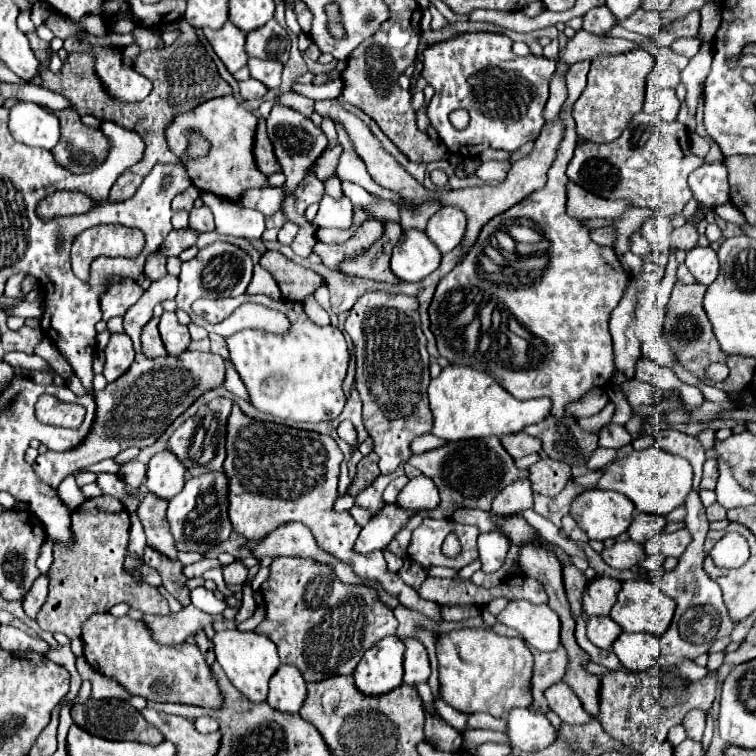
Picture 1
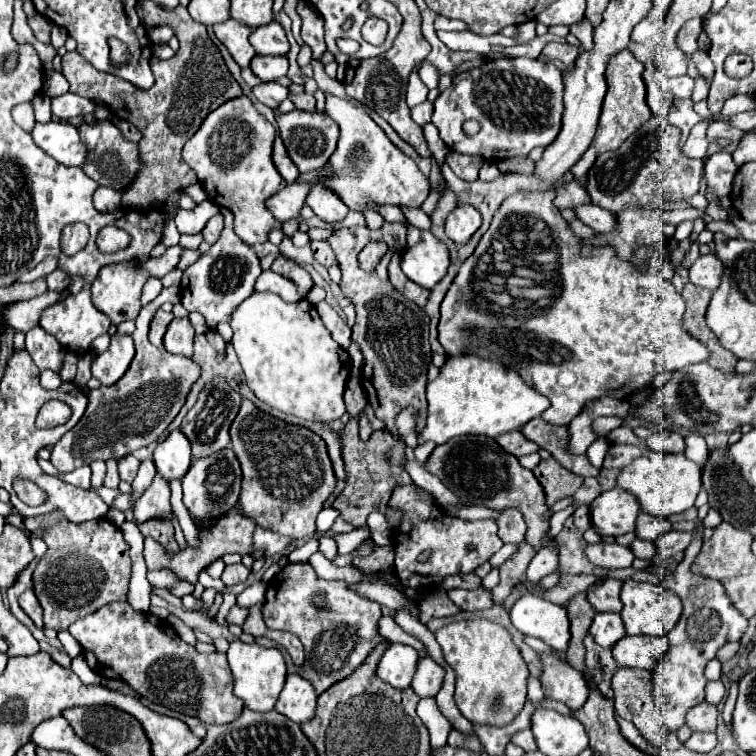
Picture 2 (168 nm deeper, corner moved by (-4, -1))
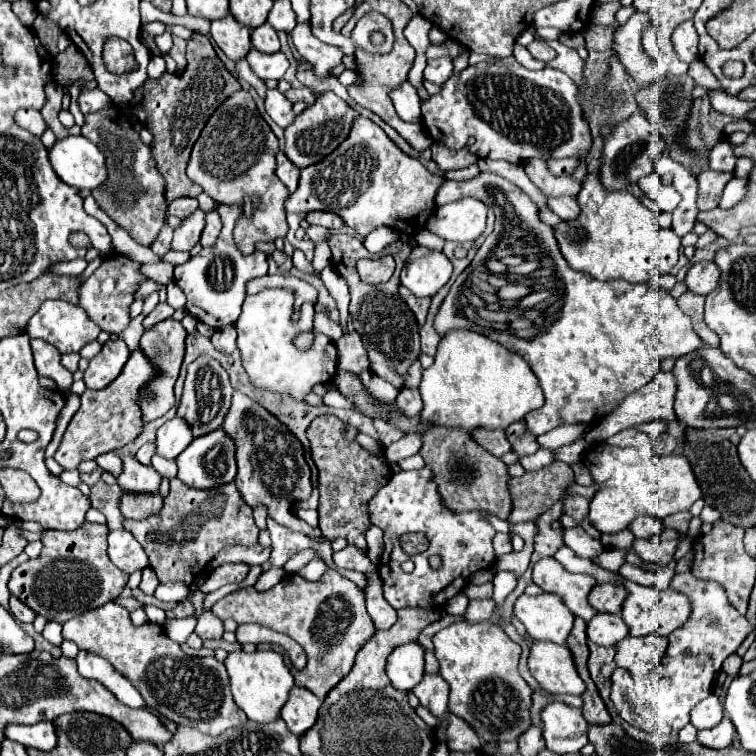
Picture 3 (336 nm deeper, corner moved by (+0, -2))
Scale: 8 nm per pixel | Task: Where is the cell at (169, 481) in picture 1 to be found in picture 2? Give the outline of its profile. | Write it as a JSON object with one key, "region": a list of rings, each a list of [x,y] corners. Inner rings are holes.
{"region":[[[180,430],[170,432],[170,436],[156,446],[154,464],[156,464],[158,474],[164,480],[168,480],[168,482],[174,478],[182,480],[192,464],[188,438],[184,438],[184,434]]]}

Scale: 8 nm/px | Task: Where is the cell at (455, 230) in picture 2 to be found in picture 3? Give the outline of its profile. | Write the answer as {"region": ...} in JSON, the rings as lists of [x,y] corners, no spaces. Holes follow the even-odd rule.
{"region":[[[464,197],[460,201],[438,207],[432,219],[428,219],[426,229],[444,241],[476,241],[486,229],[486,213],[488,207],[482,201]]]}

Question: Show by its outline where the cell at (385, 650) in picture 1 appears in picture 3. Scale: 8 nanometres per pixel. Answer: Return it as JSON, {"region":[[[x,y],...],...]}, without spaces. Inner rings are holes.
{"region":[[[406,643],[396,647],[388,657],[386,671],[396,689],[414,689],[424,677],[424,647],[420,643]]]}

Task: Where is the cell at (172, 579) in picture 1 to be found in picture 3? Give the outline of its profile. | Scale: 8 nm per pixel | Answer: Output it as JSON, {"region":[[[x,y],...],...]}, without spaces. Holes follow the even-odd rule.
{"region":[[[122,491],[120,497],[120,511],[124,517],[132,519],[144,519],[144,515],[152,515],[152,511],[160,511],[162,505],[160,493],[132,493]]]}

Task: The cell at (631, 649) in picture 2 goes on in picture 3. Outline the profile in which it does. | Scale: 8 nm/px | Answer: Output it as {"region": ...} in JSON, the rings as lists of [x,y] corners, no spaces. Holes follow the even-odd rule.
{"region":[[[660,635],[626,637],[616,645],[616,665],[632,675],[646,675],[660,663],[666,647],[668,639]]]}

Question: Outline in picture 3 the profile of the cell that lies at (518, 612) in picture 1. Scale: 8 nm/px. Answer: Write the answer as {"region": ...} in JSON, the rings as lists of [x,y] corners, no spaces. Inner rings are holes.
{"region":[[[540,593],[534,597],[520,595],[514,613],[534,641],[564,645],[574,623],[574,613],[554,593]]]}

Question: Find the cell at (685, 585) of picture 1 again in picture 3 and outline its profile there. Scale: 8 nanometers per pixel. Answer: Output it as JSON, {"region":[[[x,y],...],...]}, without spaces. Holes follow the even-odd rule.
{"region":[[[678,573],[670,587],[692,599],[692,615],[684,627],[678,627],[672,635],[668,635],[670,645],[662,657],[662,665],[654,669],[654,693],[668,701],[652,701],[652,707],[674,731],[678,731],[690,723],[690,709],[712,693],[714,675],[722,669],[726,657],[736,653],[754,627],[730,605],[724,587],[718,589],[718,583],[696,579],[690,573]]]}

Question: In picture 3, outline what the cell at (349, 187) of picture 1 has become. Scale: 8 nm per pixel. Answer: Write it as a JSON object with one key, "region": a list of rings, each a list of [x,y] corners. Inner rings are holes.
{"region":[[[418,247],[400,273],[400,283],[416,297],[434,297],[450,279],[452,263],[440,251]]]}

